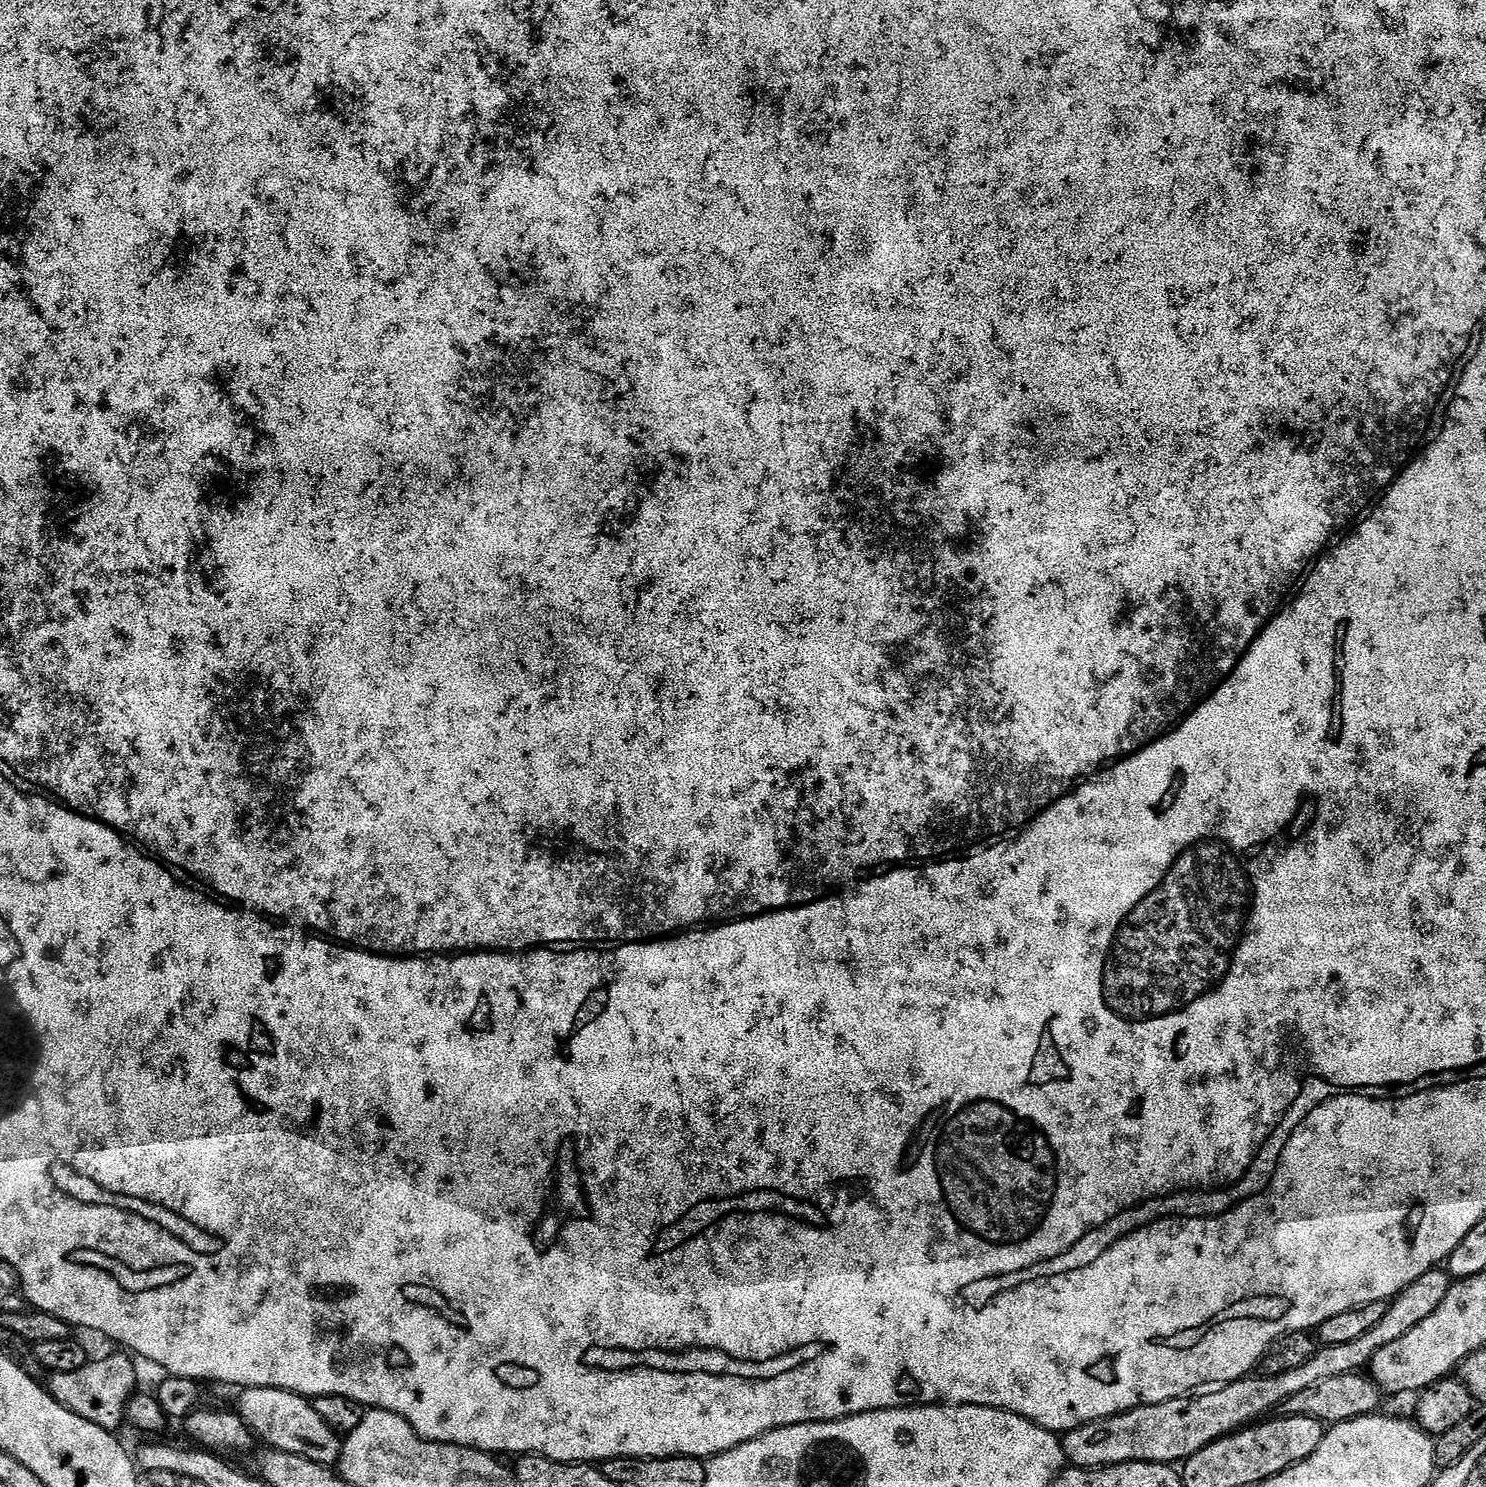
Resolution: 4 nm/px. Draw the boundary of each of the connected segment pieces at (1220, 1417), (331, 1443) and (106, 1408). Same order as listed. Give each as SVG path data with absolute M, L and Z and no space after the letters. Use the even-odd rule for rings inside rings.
M1433 1270L1422 1274L1422 1278L1418 1278L1388 1304L1382 1322L1378 1322L1374 1330L1362 1334L1362 1338L1357 1338L1355 1342L1346 1342L1346 1346L1321 1347L1310 1358L1310 1362L1298 1366L1298 1370L1286 1370L1286 1374L1277 1376L1249 1374L1243 1380L1235 1380L1232 1384L1203 1394L1192 1394L1170 1402L1143 1404L1117 1416L1080 1424L1074 1430L1063 1433L1064 1459L1074 1468L1108 1468L1112 1464L1126 1462L1179 1465L1215 1440L1231 1436L1233 1432L1259 1421L1271 1408L1279 1409L1286 1398L1294 1398L1294 1394L1308 1389L1319 1380L1367 1369L1374 1354L1378 1354L1382 1346L1402 1338L1402 1334L1414 1330L1418 1322L1434 1314L1434 1310L1442 1306L1449 1287L1447 1271Z
M245 1388L239 1393L240 1408L238 1414L252 1429L257 1441L267 1447L286 1450L290 1454L302 1454L319 1464L335 1465L340 1458L341 1437L314 1410L312 1400L302 1397L297 1392L287 1392L281 1388Z
M120 1355L124 1356L104 1356L101 1360L89 1359L88 1364L82 1366L82 1370L74 1370L70 1374L51 1373L49 1380L52 1381L47 1381L46 1387L66 1410L86 1418L86 1422L94 1422L94 1426L102 1426L102 1430L115 1433L116 1427L120 1423L125 1423L130 1398L138 1391L137 1361L131 1355Z

